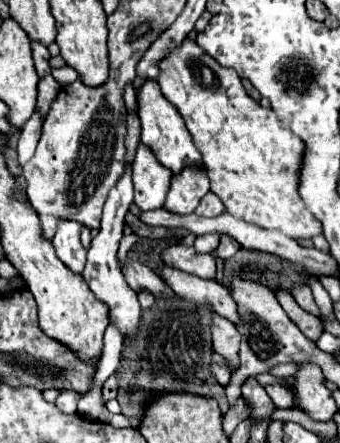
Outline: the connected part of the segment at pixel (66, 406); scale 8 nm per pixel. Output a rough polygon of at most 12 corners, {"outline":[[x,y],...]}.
{"outline":[[59,393],[55,405],[63,413],[77,411],[77,393]]}

